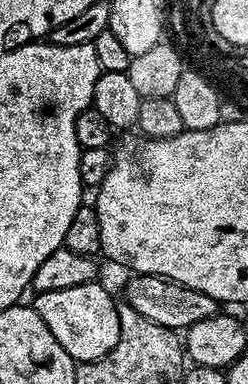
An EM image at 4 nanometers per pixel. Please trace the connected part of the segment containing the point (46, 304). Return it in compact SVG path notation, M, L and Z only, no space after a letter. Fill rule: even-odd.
M94 280L87 284L75 284L75 288L59 288L59 292L43 292L32 299L31 305L39 312L43 324L51 328L51 336L63 344L63 348L74 362L94 362L115 344L119 344L119 312L118 303Z

